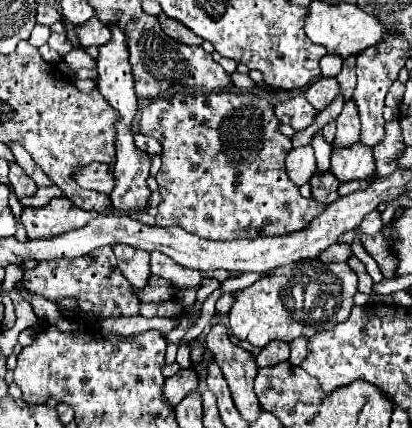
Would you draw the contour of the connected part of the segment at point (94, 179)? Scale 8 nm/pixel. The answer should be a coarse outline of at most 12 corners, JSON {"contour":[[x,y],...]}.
{"contour":[[93,162],[77,168],[81,188],[109,194],[113,172],[107,164]]}

